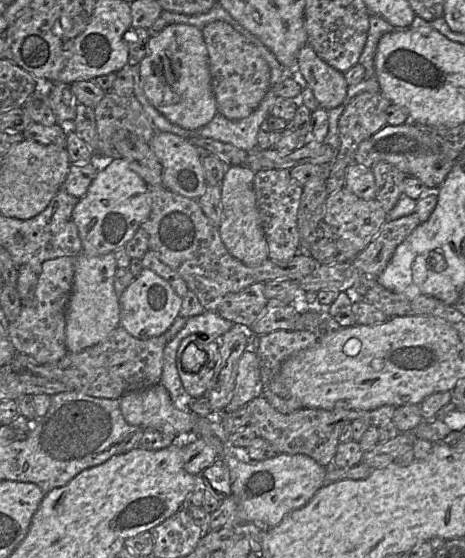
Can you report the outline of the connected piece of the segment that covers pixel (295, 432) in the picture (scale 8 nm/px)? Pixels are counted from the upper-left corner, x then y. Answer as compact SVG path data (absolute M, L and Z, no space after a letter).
M263 396L254 398L249 403L250 421L257 434L267 440L278 452L278 454L305 454L313 458L324 467L333 465L333 459L337 451L340 433L343 427L360 419L369 426L380 427L392 421L396 407L383 405L373 410L344 409L335 407L333 409L301 408L292 413L284 414L276 410Z

